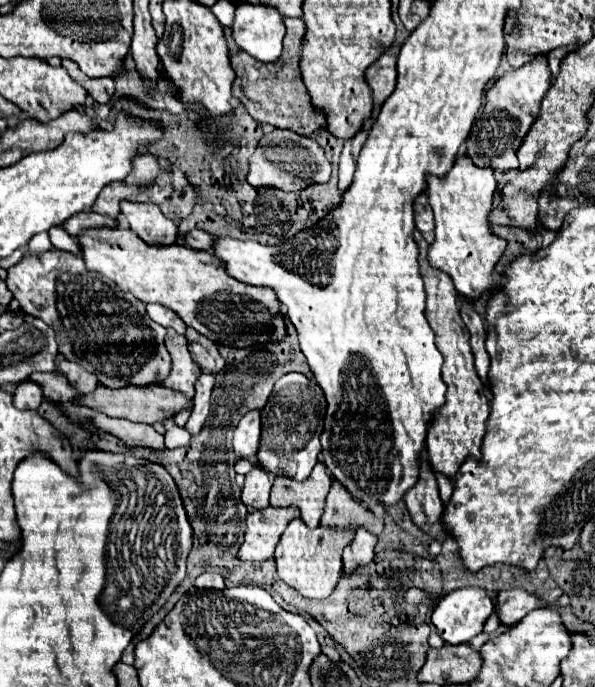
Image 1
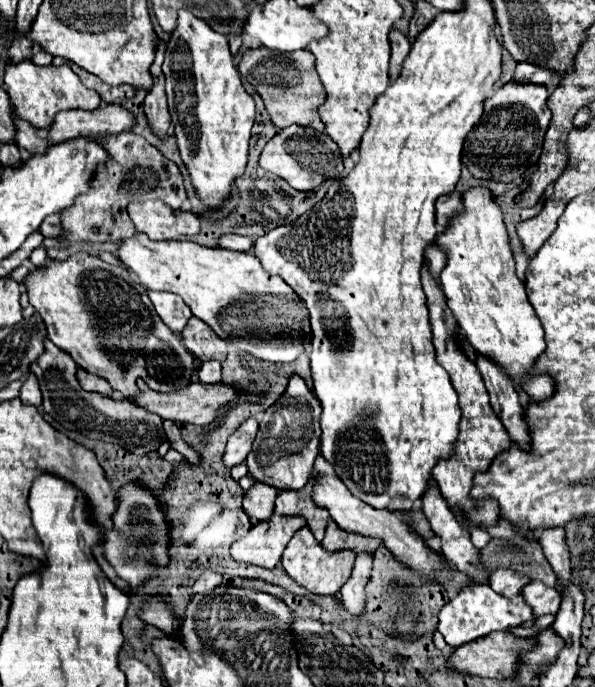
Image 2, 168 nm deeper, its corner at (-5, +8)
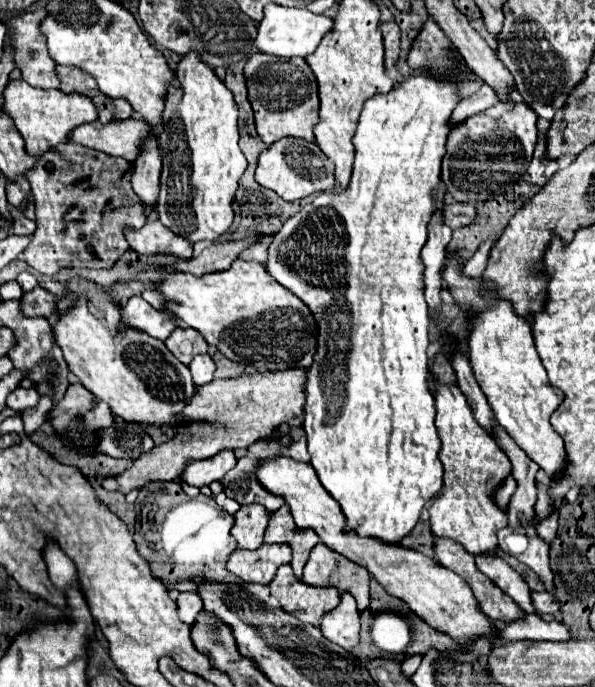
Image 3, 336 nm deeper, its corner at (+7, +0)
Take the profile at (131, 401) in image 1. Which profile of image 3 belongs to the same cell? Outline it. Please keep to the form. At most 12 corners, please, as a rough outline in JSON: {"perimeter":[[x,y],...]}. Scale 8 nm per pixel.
{"perimeter":[[306,368],[198,388],[206,420],[102,486],[178,480],[192,460],[246,450],[304,412]]}

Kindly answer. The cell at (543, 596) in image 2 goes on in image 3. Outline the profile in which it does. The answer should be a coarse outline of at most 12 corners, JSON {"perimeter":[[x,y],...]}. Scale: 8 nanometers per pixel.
{"perimeter":[[532,592],[538,614],[560,612],[560,602],[550,592]]}

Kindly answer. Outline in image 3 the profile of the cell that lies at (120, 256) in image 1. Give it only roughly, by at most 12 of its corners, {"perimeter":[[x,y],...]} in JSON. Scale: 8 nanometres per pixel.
{"perimeter":[[260,262],[172,272],[168,308],[256,370],[308,368],[316,320]]}

